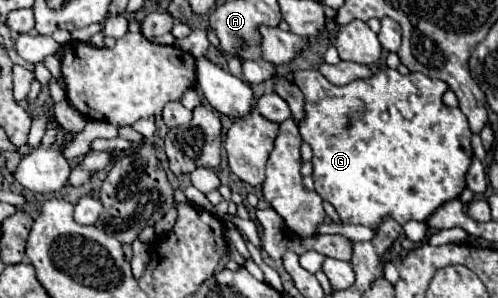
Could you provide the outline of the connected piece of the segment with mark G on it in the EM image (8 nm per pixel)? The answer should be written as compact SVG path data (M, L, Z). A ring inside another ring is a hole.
M385 68L385 70L381 70L379 74L375 74L375 76L367 78L367 80L355 80L355 82L347 84L347 86L331 84L319 70L299 70L299 72L295 72L295 80L293 82L305 94L305 114L307 114L307 118L305 118L303 124L299 124L299 132L301 132L303 140L309 142L311 148L313 148L313 180L315 180L315 190L321 194L323 200L329 200L335 206L341 222L345 222L345 224L363 224L363 226L369 226L369 228L377 228L381 218L387 216L387 214L393 216L399 224L405 224L409 220L427 222L427 218L441 204L445 204L447 200L457 198L465 190L465 174L467 174L467 170L471 166L471 160L473 160L471 130L469 130L465 114L459 108L447 108L441 102L443 92L449 88L443 80L433 80L433 78L423 76L419 72L411 72L407 76L401 76L397 70Z

